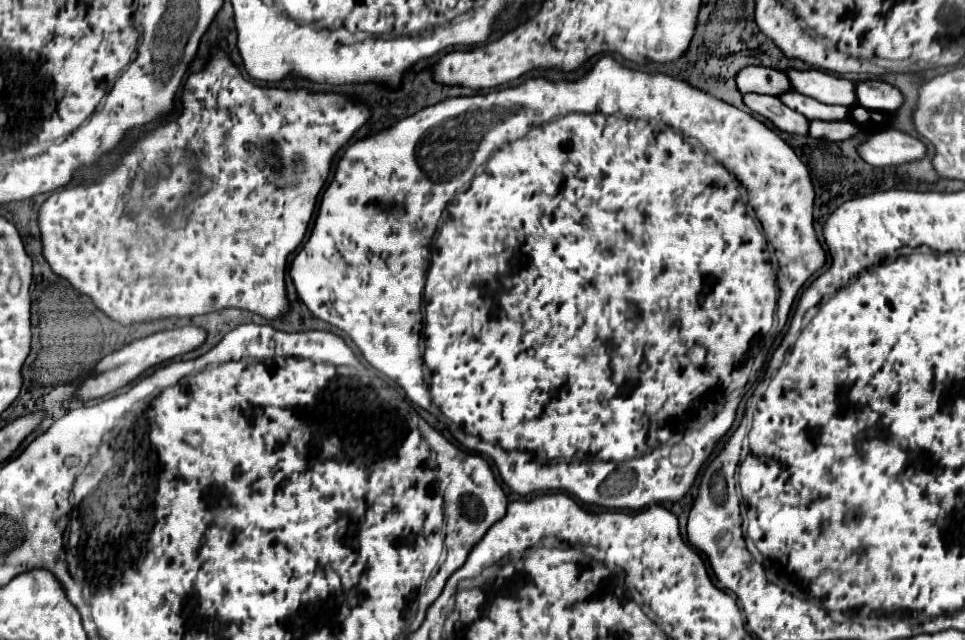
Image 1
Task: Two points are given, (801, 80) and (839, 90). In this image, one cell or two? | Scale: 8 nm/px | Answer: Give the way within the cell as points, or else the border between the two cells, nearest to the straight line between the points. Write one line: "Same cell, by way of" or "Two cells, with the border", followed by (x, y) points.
Same cell, by way of (820, 81)

